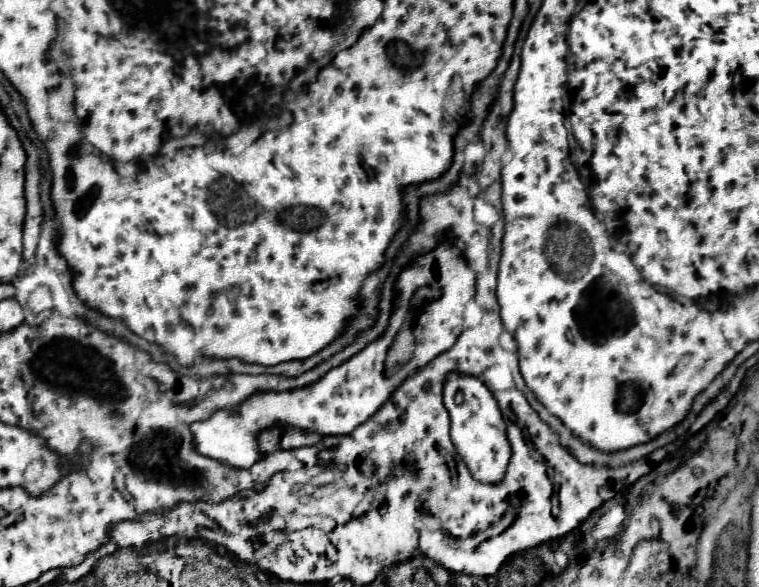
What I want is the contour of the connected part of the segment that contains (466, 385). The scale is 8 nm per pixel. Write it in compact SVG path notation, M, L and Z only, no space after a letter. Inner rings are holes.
M450 374L444 386L444 406L450 412L452 442L472 472L474 480L484 484L498 484L506 476L512 448L506 436L506 422L490 388L476 376Z

